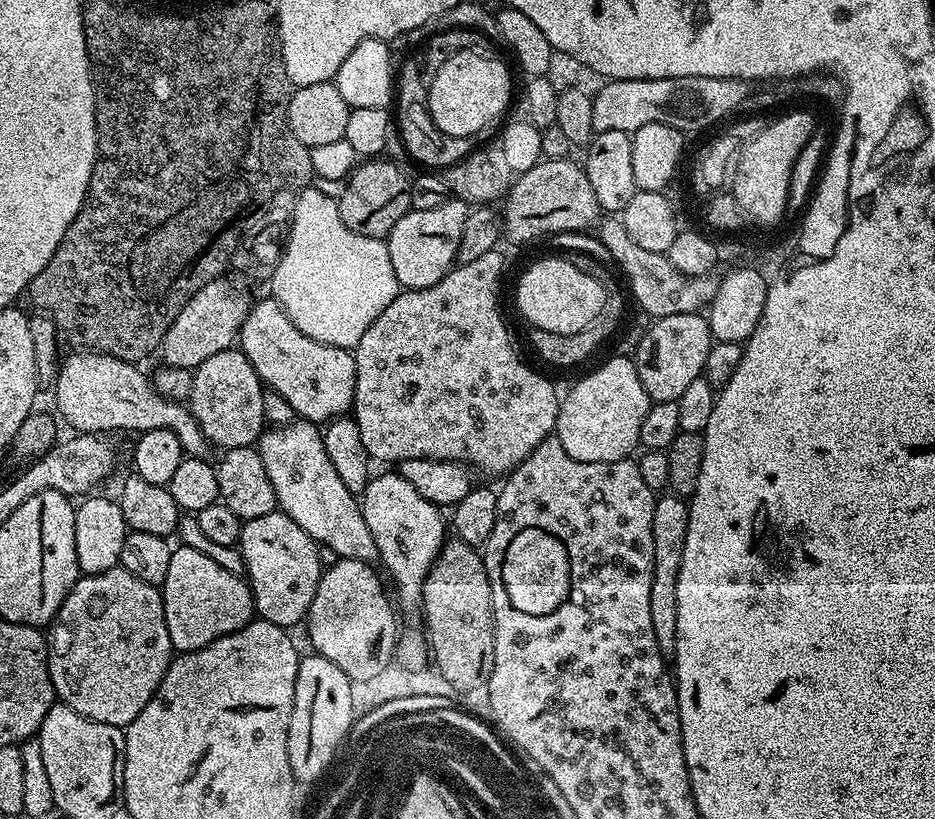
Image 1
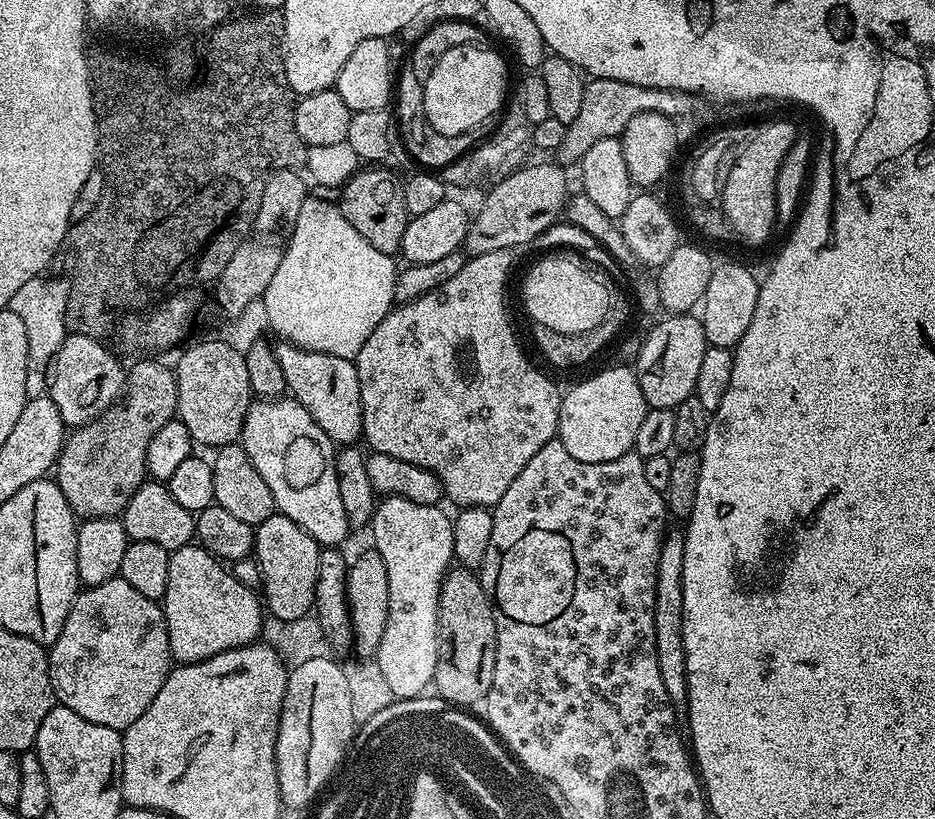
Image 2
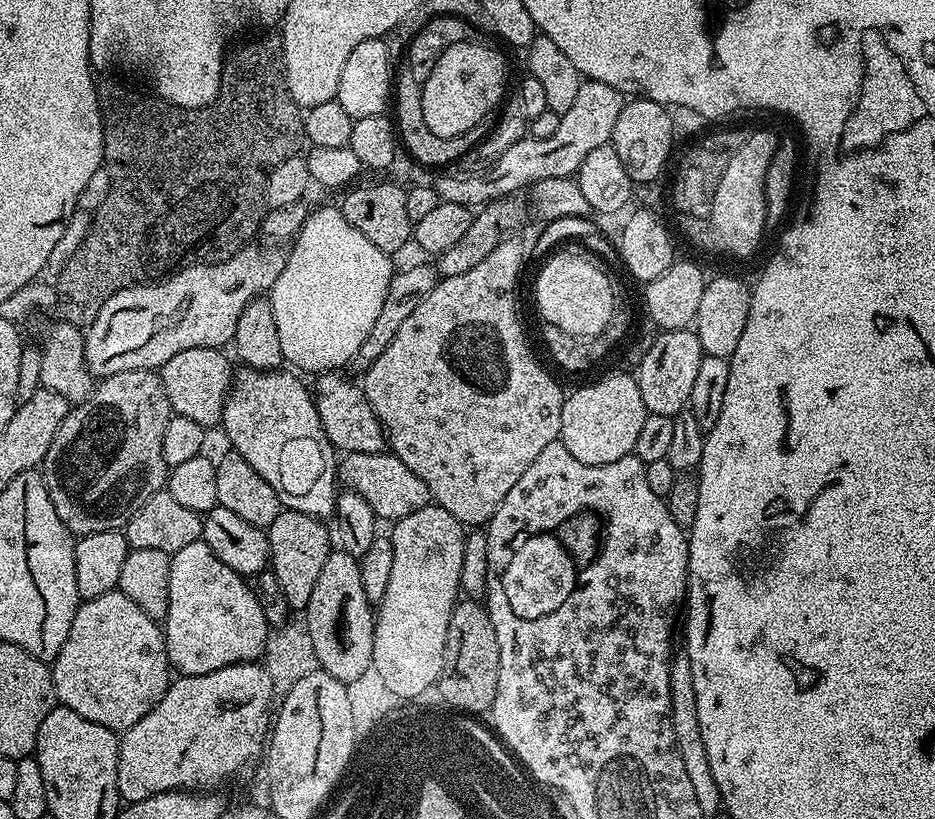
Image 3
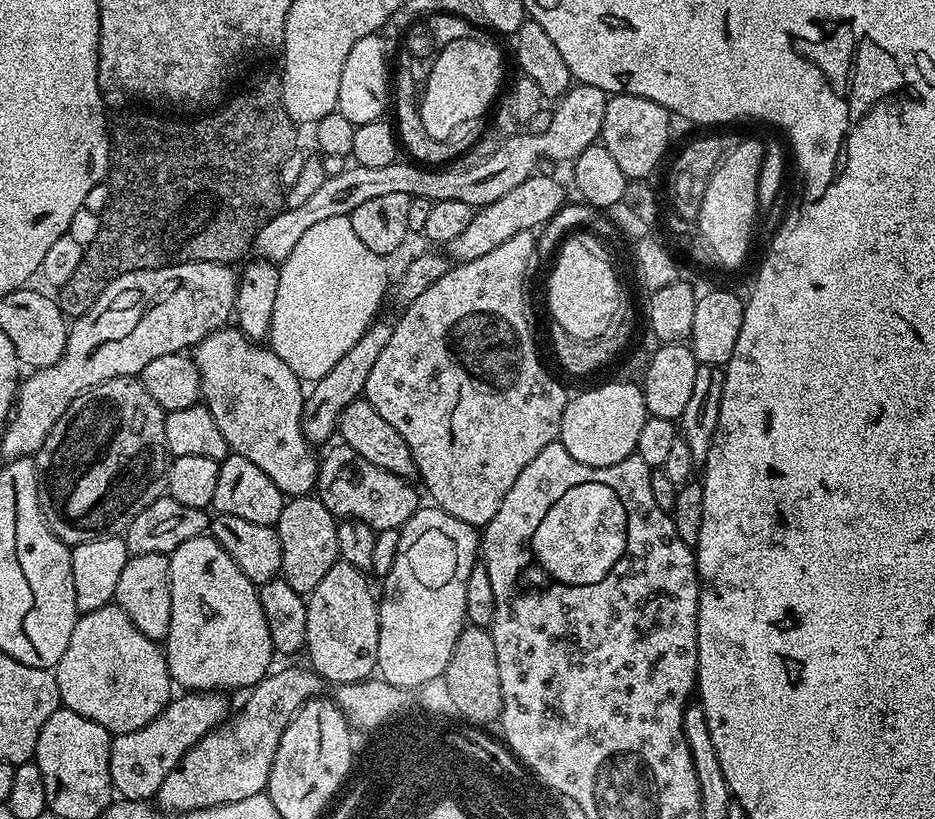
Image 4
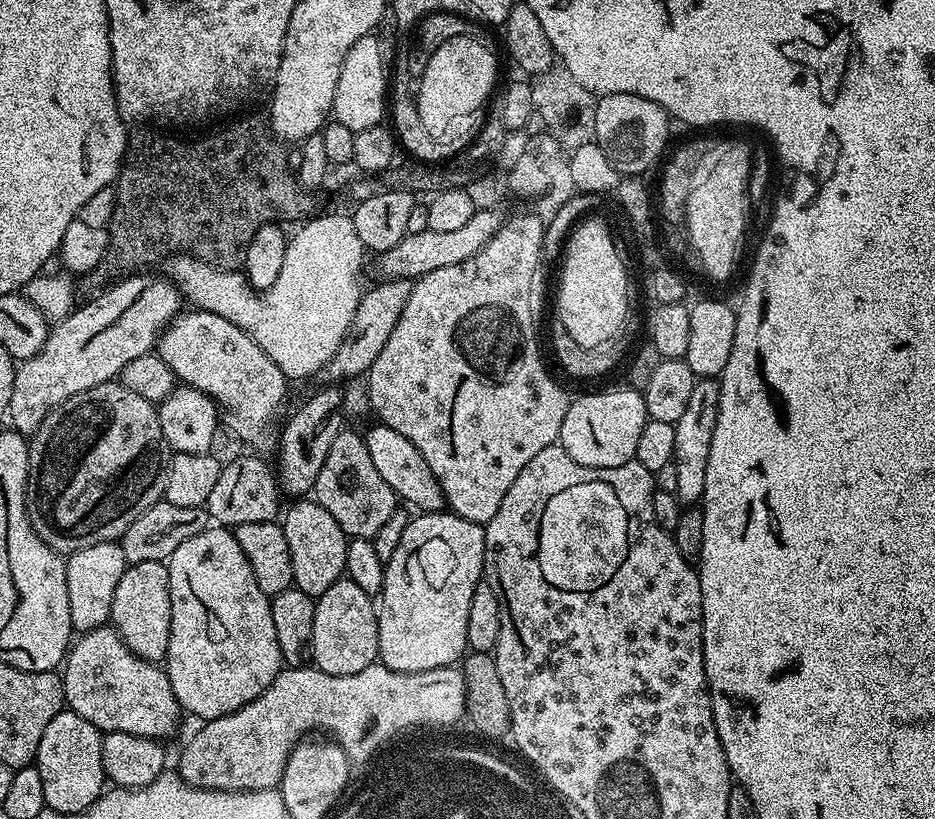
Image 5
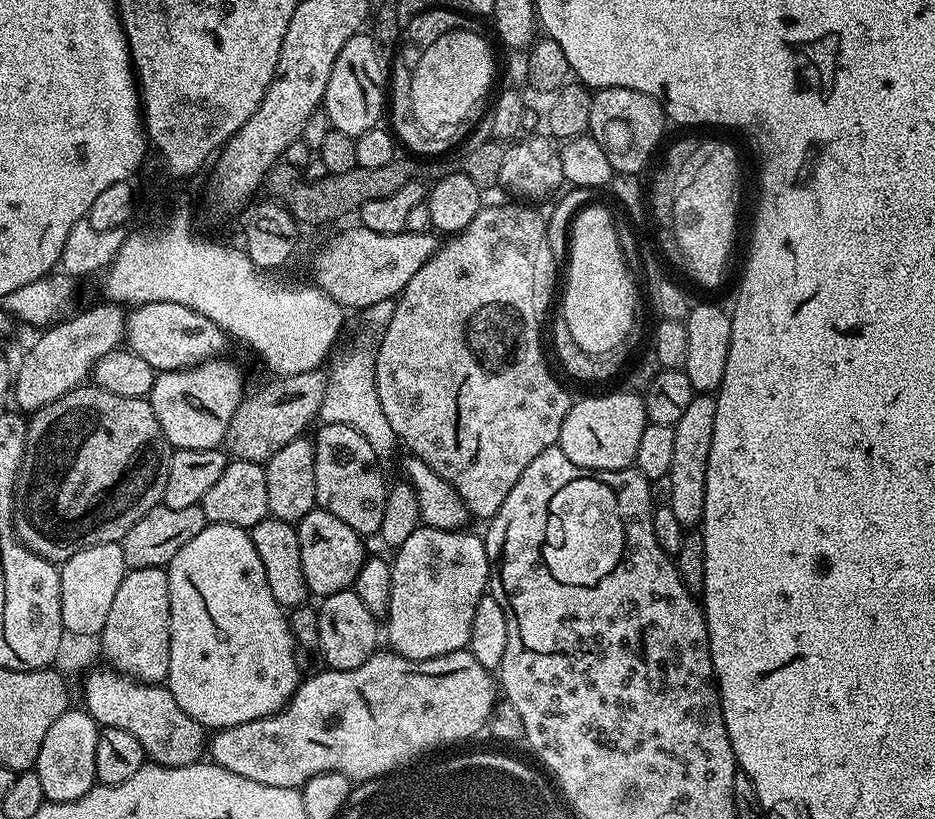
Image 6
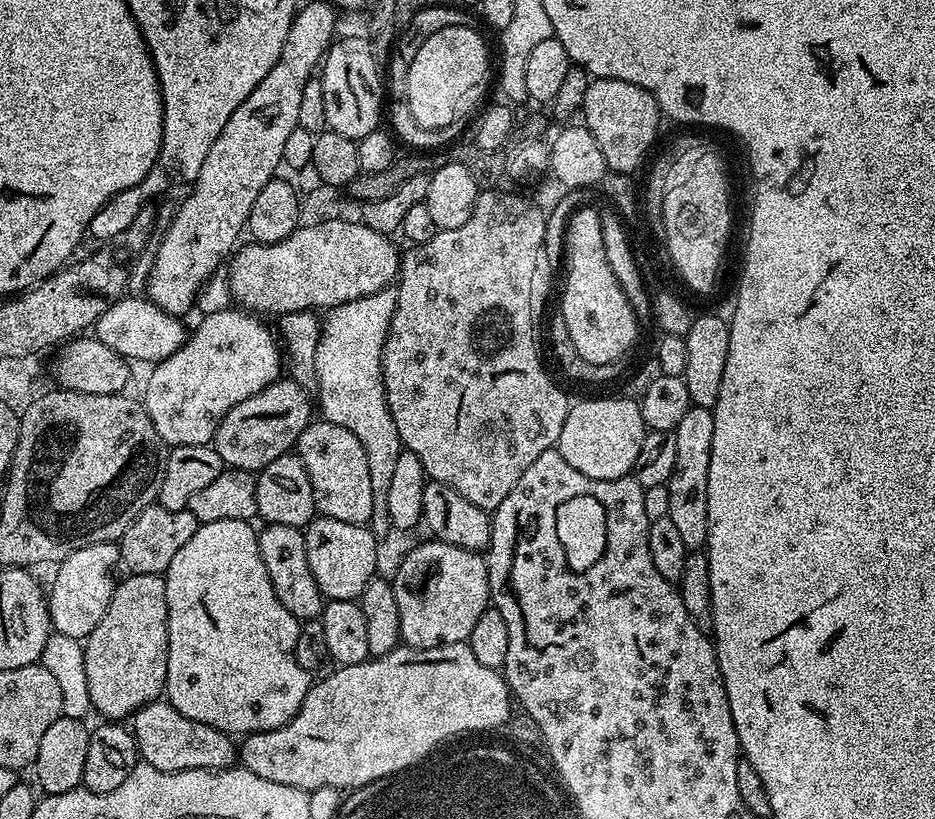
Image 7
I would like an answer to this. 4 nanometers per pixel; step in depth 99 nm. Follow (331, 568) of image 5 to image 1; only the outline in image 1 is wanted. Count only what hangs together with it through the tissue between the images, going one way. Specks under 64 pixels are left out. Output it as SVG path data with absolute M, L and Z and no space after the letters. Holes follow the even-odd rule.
M279 510L270 514L262 514L262 518L250 518L240 525L240 543L238 549L244 559L244 571L248 587L252 589L252 606L255 615L266 622L274 622L274 626L292 630L296 624L305 619L310 610L310 602L314 602L314 590L318 590L318 582L322 571L319 562L319 550L315 540L290 518Z

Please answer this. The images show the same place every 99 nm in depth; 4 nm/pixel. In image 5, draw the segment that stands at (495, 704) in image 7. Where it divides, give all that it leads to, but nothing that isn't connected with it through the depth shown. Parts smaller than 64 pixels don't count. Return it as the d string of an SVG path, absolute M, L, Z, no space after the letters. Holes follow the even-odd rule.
M375 662L358 674L341 677L323 673L315 666L298 667L285 667L274 678L274 682L270 682L270 686L266 686L266 690L262 690L262 694L258 694L258 698L246 706L222 718L201 723L200 729L189 738L188 745L180 752L180 777L196 788L219 792L253 792L276 788L286 770L290 754L309 734L327 734L345 754L363 757L376 748L379 740L390 738L406 724L420 723L420 720L451 721L457 719L465 709L466 682L463 671L456 666L421 672L395 672Z

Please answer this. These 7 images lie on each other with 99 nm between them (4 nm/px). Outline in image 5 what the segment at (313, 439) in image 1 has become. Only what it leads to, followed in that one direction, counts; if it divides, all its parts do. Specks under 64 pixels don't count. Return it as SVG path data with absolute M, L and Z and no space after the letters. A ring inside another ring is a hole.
M199 310L181 311L180 315L160 333L158 341L158 355L166 366L176 376L177 381L183 382L187 387L202 390L216 403L219 409L218 416L224 424L244 444L249 444L251 451L256 454L268 454L278 444L278 424L276 426L276 415L286 398L289 383L287 376L282 374L273 359L270 359L257 342L248 332L234 324L226 322L213 312L202 312Z

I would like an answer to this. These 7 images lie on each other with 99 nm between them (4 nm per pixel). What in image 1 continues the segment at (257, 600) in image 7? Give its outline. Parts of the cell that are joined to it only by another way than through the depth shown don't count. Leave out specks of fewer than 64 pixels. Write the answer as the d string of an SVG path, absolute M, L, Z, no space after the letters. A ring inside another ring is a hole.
M200 546L197 548L173 547L170 567L162 585L162 595L166 630L170 630L170 642L177 653L193 652L204 648L226 634L237 632L254 618L252 589L248 587L247 579L243 575L235 576L230 570L218 566L218 562L214 562L214 558L205 554L203 547Z

